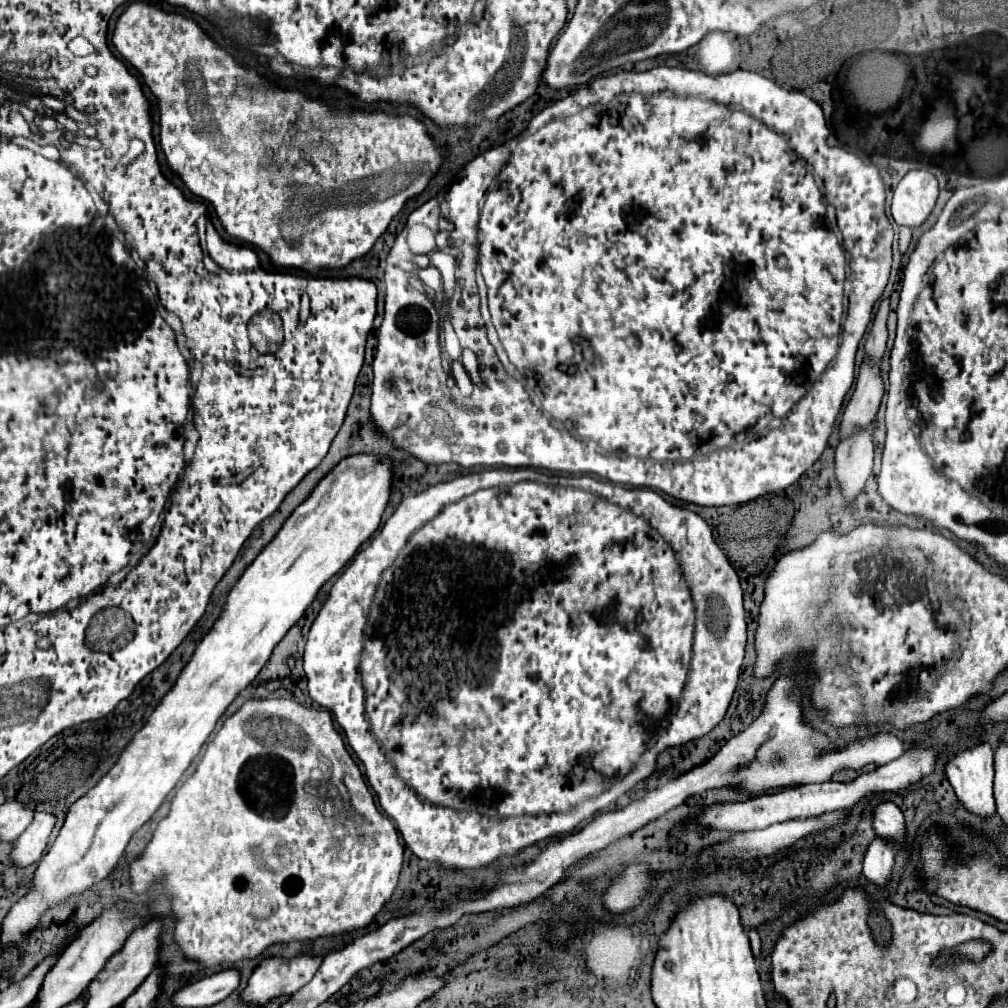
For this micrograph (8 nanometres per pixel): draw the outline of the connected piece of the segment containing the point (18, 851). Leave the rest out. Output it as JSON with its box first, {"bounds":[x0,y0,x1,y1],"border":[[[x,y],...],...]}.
{"bounds":[10,813,54,867],"border":[[[34,813],[32,825],[12,843],[10,861],[16,867],[28,867],[42,859],[42,851],[46,847],[46,839],[54,827],[54,817],[48,813]]]}

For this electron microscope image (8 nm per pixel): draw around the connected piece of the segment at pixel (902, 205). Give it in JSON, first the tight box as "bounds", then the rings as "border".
{"bounds":[892,169,938,227],"border":[[[926,169],[908,171],[894,189],[892,217],[898,225],[918,227],[932,213],[938,199],[938,181]]]}

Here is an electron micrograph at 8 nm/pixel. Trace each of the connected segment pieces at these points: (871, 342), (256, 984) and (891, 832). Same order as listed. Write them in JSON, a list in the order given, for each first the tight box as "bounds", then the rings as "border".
[{"bounds":[864,299,890,363],"border":[[[890,299],[882,301],[878,307],[878,313],[872,321],[872,331],[866,337],[864,349],[866,349],[866,357],[870,357],[870,363],[878,363],[884,349],[886,349],[886,319],[888,319],[888,311],[890,311]]]},{"bounds":[240,955,322,1005],"border":[[[296,955],[296,957],[266,957],[250,975],[248,987],[240,995],[248,1005],[266,1005],[274,997],[294,995],[312,981],[322,955]]]},{"bounds":[872,801,904,845],"border":[[[880,801],[872,811],[872,825],[882,839],[894,839],[894,845],[904,843],[904,815],[892,801]]]}]

